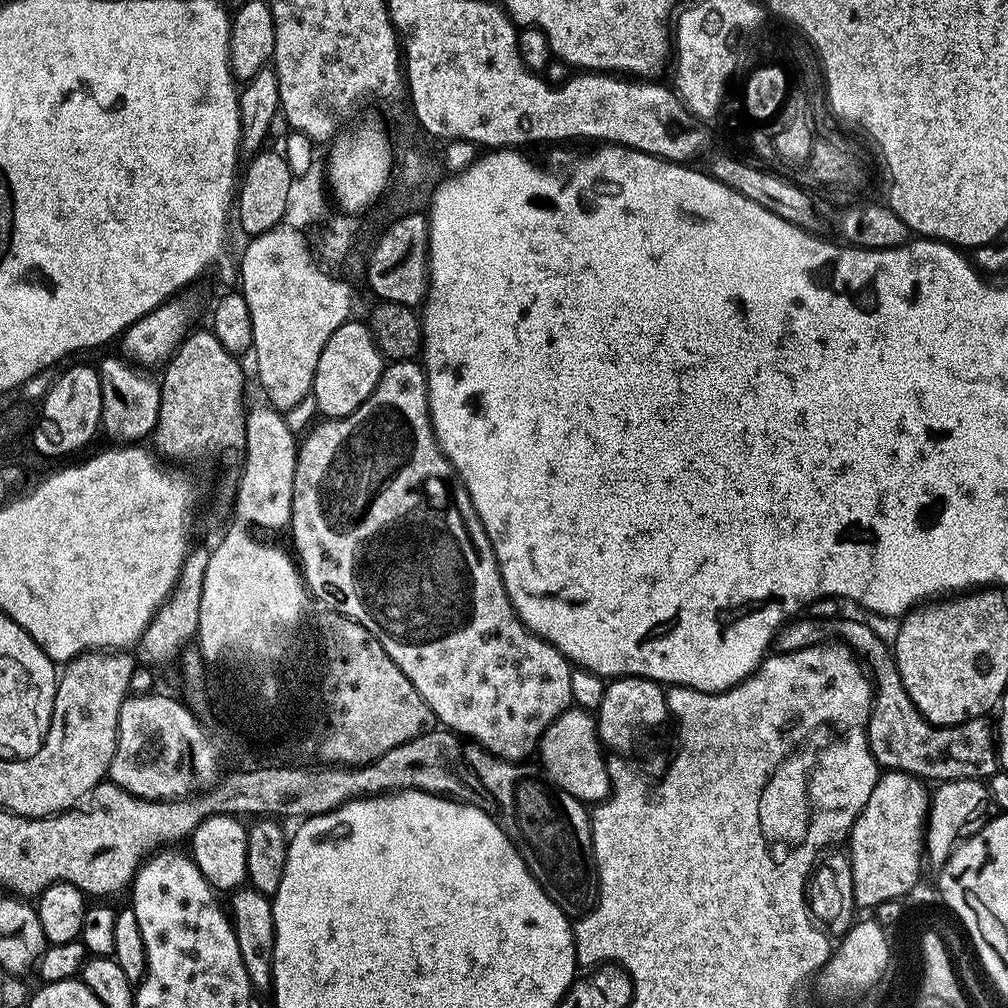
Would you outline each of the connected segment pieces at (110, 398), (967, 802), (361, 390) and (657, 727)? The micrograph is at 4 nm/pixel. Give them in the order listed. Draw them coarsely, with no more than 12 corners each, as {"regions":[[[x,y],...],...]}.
{"regions":[[[123,355],[98,364],[103,435],[156,431],[160,380]],[[982,780],[937,783],[924,854],[939,870],[994,815]],[[349,318],[318,358],[321,417],[349,416],[386,367],[367,323]],[[622,676],[598,709],[600,739],[660,768],[668,697],[654,680]]]}

